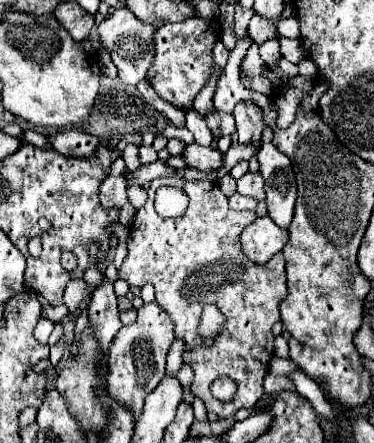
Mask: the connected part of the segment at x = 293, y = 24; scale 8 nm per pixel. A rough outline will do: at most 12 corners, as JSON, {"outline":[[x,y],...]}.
{"outline":[[296,19],[282,21],[278,29],[282,37],[298,39],[300,37]]}

